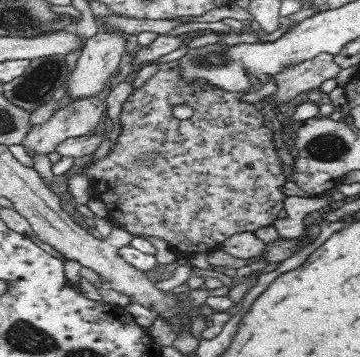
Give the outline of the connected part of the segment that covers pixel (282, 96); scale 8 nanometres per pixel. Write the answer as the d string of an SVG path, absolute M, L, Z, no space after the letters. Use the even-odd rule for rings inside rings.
M321 53L297 65L289 65L274 78L277 90L265 100L273 105L294 101L299 93L318 90L323 81L335 78L339 71L341 67L329 53Z

